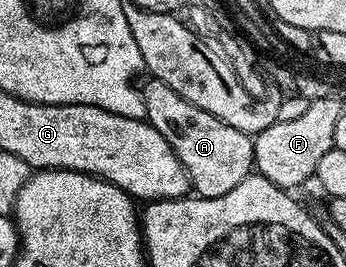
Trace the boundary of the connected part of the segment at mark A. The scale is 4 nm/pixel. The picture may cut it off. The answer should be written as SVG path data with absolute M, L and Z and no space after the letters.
M149 78L147 82L142 87L147 122L166 137L170 149L174 149L186 169L191 190L199 198L222 197L222 193L230 193L234 185L253 174L256 157L253 136L218 121L206 109L198 109L198 105L174 93L162 80Z

